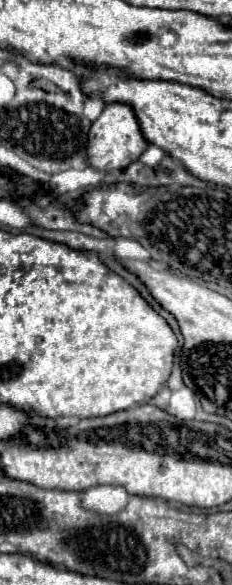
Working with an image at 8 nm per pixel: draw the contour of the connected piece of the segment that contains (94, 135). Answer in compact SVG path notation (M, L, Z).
M112 102L104 108L98 120L94 120L90 134L88 134L88 162L92 168L100 172L112 172L112 170L122 170L128 164L136 162L144 150L148 148L148 142L138 126L138 120L134 118L134 110L130 106Z

